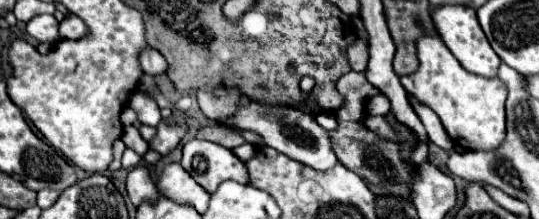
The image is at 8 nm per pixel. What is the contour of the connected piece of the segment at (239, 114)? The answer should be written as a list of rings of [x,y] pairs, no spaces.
[[[220,87],[214,91],[198,91],[198,103],[202,113],[218,123],[242,129],[242,131],[252,131],[264,139],[264,143],[294,161],[300,161],[316,171],[328,171],[334,167],[338,161],[332,143],[328,137],[328,131],[322,129],[312,115],[302,113],[294,107],[270,107],[270,105],[260,105],[256,101],[250,101],[246,95],[242,95],[238,89],[232,87]]]

